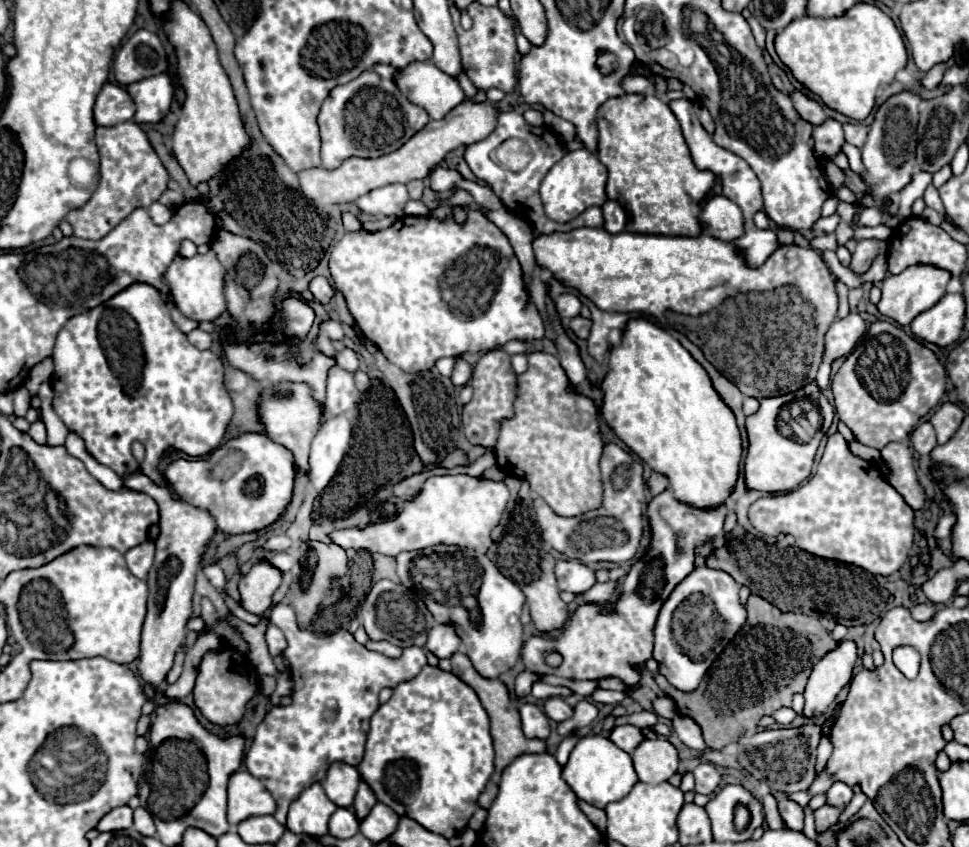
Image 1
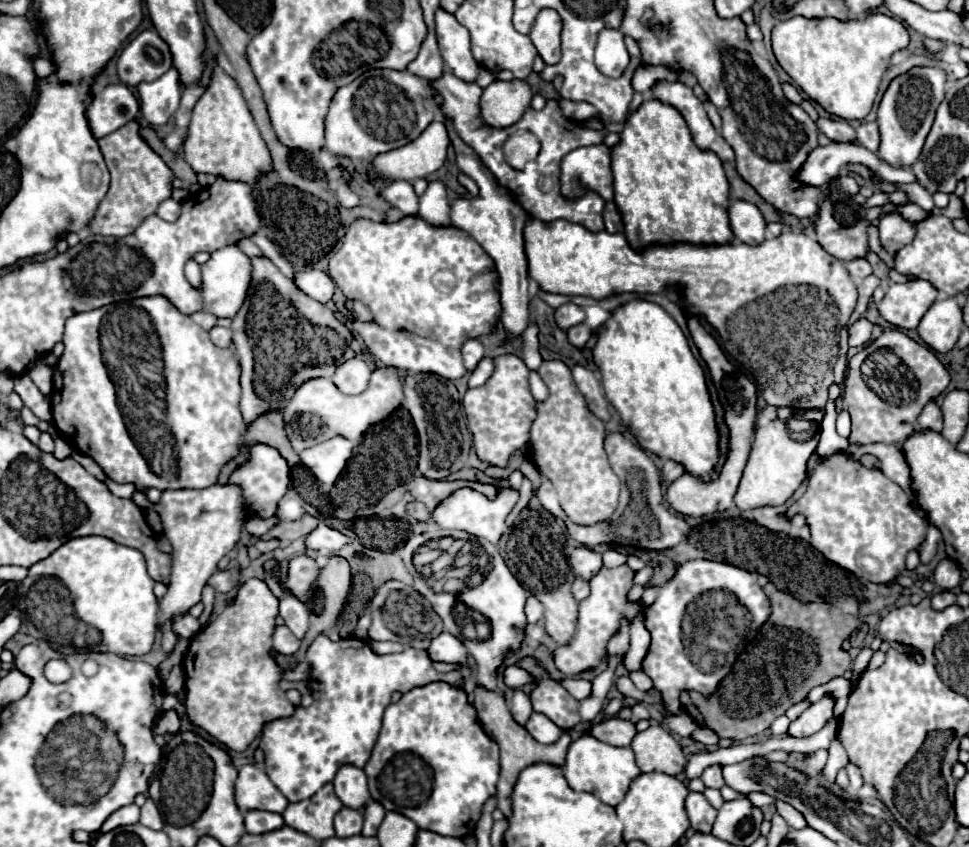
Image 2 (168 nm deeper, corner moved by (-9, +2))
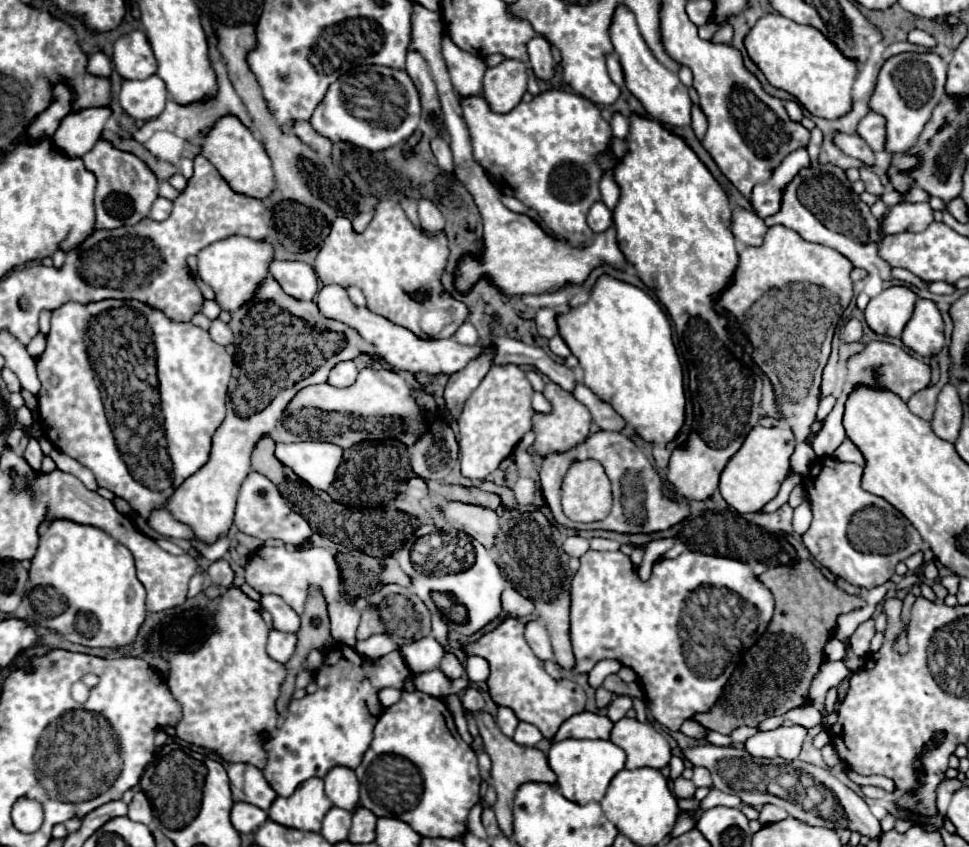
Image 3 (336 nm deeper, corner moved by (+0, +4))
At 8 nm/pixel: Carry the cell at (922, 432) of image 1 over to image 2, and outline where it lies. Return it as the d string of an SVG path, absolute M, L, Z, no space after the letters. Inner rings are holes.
M929 402L919 420L917 420L917 426L915 426L919 432L927 432L927 430L933 430L933 432L941 432L943 430L943 416L941 416L941 410L935 402Z

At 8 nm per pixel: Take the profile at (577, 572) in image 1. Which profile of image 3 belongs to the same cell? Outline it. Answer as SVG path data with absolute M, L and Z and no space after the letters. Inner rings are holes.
M568 536L564 542L564 552L568 556L574 556L574 558L580 558L588 548L590 548L590 544L582 536Z

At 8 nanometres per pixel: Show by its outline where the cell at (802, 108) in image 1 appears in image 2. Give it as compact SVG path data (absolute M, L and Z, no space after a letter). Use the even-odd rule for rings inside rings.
M817 118L817 128L829 140L837 140L837 142L851 140L851 142L855 142L855 130L849 126L847 120L841 120L841 118Z

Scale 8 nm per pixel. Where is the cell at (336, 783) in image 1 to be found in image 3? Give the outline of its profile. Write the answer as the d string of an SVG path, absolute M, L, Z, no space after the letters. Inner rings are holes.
M334 766L324 778L324 786L326 786L326 796L334 802L334 806L350 812L358 806L360 784L354 770L346 766Z

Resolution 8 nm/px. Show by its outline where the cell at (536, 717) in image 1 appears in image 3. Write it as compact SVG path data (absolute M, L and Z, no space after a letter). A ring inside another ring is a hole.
M520 722L518 728L516 728L516 734L514 734L514 742L520 744L520 746L534 746L542 740L542 734L536 726L528 724L528 722Z

